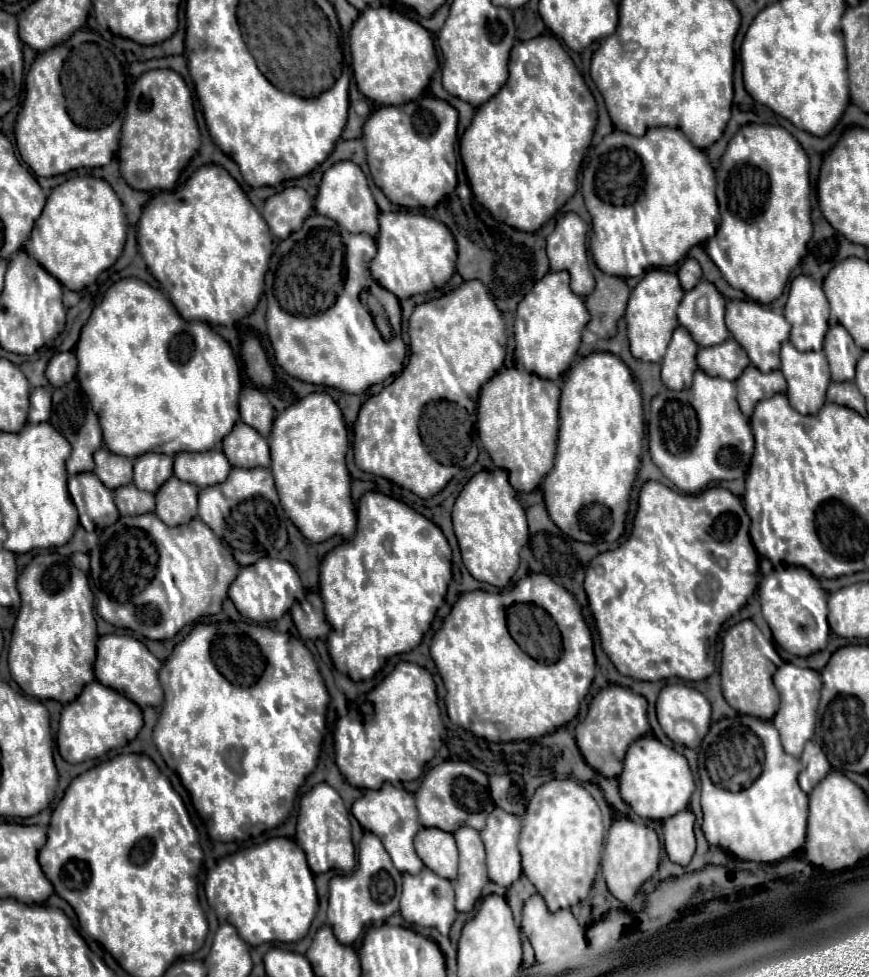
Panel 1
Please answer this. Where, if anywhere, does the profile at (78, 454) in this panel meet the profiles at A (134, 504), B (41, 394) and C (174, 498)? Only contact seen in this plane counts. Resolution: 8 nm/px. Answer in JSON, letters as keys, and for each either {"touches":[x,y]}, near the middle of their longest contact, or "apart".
{"A":"apart","B":{"touches":[51,404]},"C":"apart"}

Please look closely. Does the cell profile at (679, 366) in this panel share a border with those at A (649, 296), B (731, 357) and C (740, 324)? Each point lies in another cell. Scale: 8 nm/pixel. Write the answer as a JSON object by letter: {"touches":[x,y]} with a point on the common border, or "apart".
{"A":{"touches":[669,343]},"B":{"touches":[695,358]},"C":"apart"}

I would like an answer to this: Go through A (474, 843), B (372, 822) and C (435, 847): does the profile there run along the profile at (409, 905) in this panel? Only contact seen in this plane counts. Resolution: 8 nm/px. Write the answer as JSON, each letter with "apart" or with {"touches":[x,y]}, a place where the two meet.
{"A":{"touches":[455,897]},"B":{"touches":[413,873]},"C":{"touches":[438,874]}}

